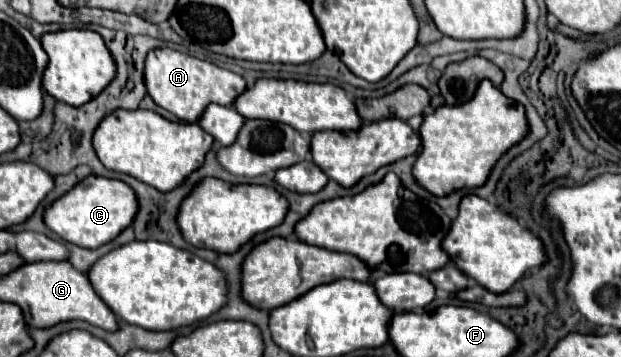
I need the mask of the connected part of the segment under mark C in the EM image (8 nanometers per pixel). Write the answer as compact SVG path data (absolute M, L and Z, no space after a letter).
M90 174L78 184L74 184L72 190L68 190L64 196L60 196L58 200L50 202L44 208L44 224L70 244L84 248L98 248L110 242L114 236L118 236L122 228L132 224L136 208L138 202L130 186L126 186L120 180Z

